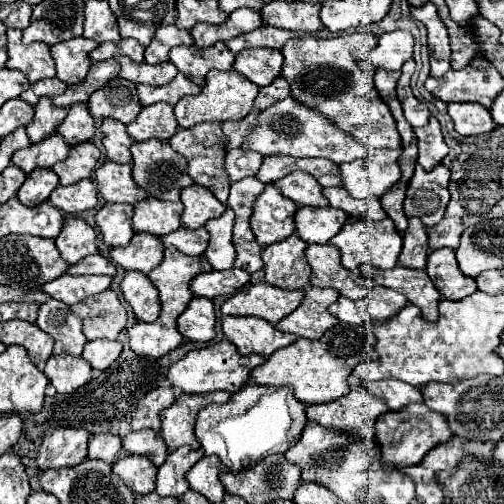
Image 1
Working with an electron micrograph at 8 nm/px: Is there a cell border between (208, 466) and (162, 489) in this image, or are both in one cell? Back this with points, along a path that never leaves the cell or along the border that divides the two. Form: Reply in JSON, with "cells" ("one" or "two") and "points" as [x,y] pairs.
{"cells":"two","points":[[190,488],[186,478],[187,473],[204,456]]}

